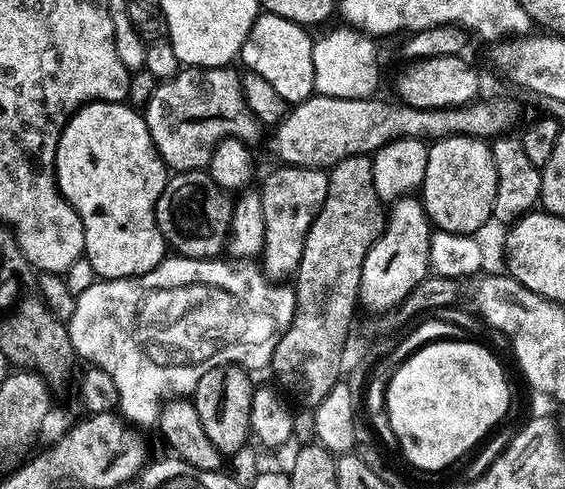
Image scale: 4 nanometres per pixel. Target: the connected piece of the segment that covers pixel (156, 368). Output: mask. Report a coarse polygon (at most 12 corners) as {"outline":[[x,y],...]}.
{"outline":[[166,256],[94,279],[67,322],[130,426],[188,398],[193,363],[297,303],[253,259]]}

